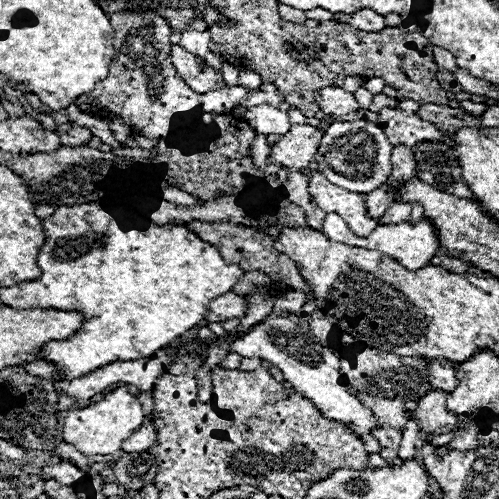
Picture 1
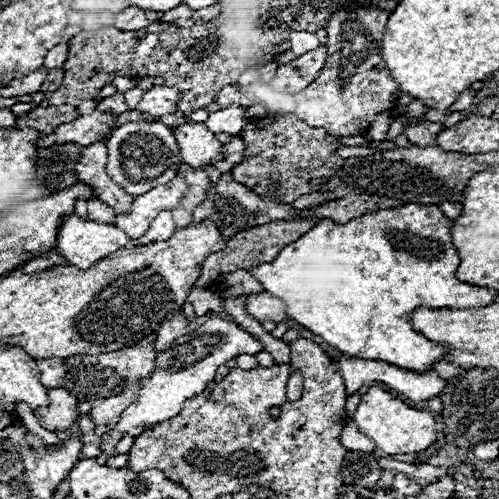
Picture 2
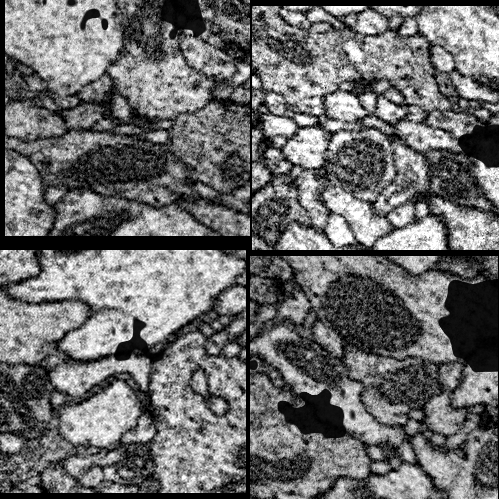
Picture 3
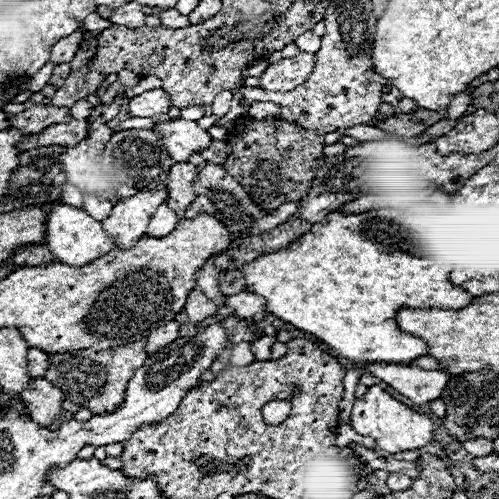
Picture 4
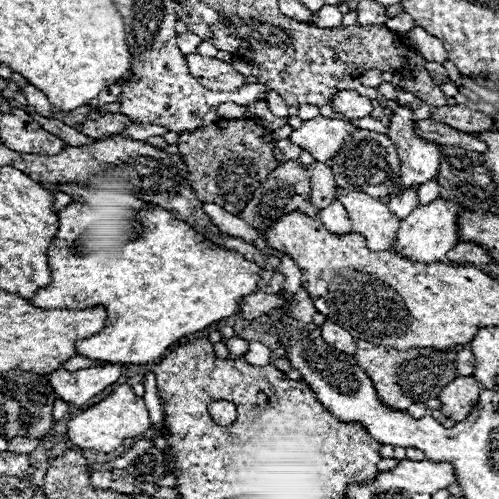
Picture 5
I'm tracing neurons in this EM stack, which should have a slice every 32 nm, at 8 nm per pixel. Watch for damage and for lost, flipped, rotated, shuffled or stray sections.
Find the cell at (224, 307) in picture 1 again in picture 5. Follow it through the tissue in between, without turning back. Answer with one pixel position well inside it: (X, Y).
(254, 306)

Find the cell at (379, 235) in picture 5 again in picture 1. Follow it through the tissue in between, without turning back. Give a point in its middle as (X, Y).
(331, 199)

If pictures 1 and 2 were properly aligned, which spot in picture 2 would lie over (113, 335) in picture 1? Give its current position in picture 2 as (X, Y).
(385, 335)

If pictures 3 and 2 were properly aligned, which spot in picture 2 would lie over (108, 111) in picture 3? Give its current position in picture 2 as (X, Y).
(394, 125)

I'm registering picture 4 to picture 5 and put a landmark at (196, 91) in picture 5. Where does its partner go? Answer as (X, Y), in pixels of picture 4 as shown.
(302, 91)

